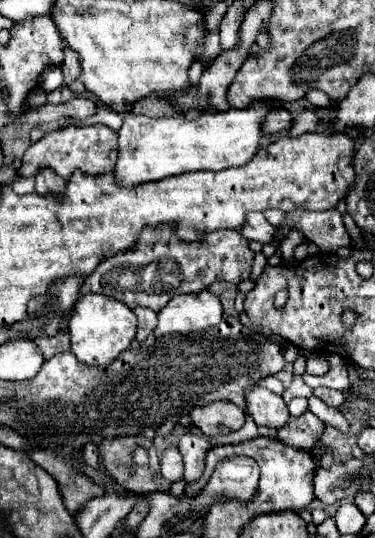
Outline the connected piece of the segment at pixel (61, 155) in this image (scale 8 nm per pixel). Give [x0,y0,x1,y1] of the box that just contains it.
[19,124,117,180]

